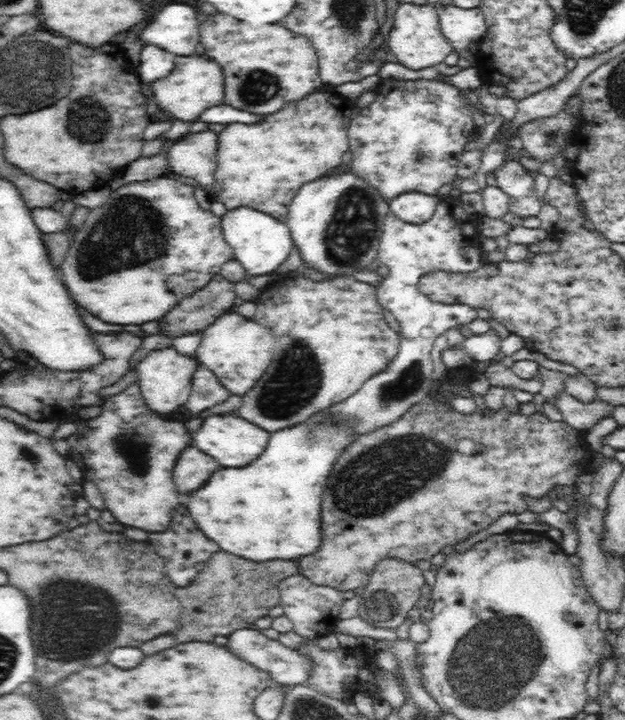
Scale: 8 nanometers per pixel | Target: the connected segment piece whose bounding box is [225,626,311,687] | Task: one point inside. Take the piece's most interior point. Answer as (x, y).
(285, 666)

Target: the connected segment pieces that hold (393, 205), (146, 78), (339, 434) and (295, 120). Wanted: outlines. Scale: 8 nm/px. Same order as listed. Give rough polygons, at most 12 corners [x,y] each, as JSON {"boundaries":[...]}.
{"boundaries":[[[410,191],[387,200],[400,220],[430,220],[440,198]],[[158,45],[142,47],[136,66],[141,83],[173,72],[177,54]],[[304,423],[222,468],[188,512],[222,550],[292,560],[353,441]],[[325,87],[218,134],[210,197],[284,220],[347,160],[361,107]]]}

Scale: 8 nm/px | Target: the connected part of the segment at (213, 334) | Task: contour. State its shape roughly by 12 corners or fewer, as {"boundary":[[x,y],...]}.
{"boundary":[[234,311],[201,333],[197,358],[231,394],[266,372],[272,331]]}

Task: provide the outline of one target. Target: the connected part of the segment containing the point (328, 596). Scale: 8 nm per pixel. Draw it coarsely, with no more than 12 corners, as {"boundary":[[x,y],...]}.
{"boundary":[[299,574],[278,584],[284,615],[298,636],[330,634],[341,590]]}

